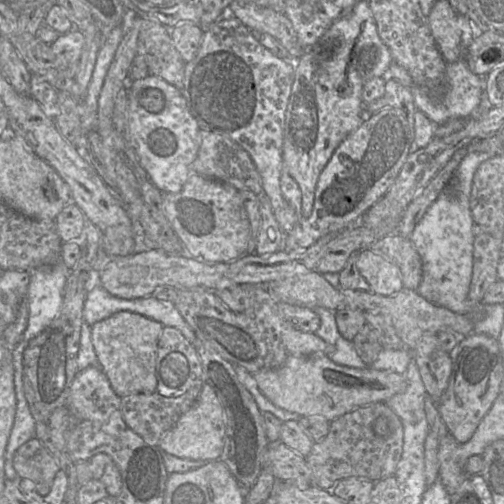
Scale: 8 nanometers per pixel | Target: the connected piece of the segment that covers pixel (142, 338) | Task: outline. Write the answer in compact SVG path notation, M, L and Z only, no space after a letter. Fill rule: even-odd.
M130 311L116 312L90 326L99 367L118 397L151 394L155 391L157 346L163 327L158 321Z

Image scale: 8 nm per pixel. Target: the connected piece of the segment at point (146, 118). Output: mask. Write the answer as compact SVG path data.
M155 75L131 82L127 93L129 144L134 149L141 167L162 193L180 192L192 174L192 164L199 150L201 133L199 123L191 114L184 94Z

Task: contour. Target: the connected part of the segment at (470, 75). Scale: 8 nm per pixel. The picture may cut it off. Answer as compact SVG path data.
M463 57L456 62L446 64L447 91L443 96L433 96L423 87L415 85L409 73L394 63L389 66L384 77L394 79L408 87L413 94L416 109L425 113L435 125L444 124L451 118L470 118L481 103L482 91L486 90L485 77L473 73Z

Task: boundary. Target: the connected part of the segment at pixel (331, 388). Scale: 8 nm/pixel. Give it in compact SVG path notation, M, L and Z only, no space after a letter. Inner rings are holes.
M314 353L309 356L291 357L280 367L253 374L259 390L275 406L296 413L301 417L324 418L329 422L375 402L385 402L391 396L406 389L404 375L371 367L352 368L334 363L325 353Z

